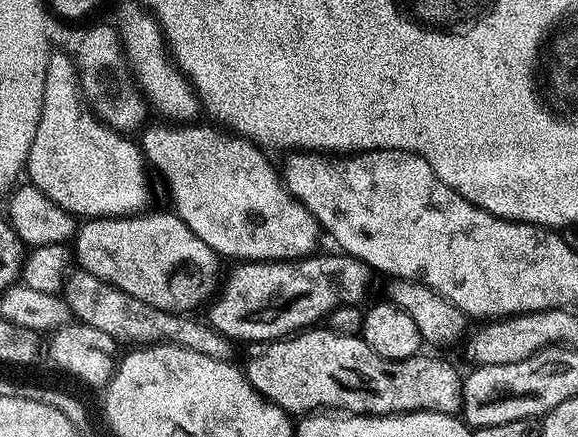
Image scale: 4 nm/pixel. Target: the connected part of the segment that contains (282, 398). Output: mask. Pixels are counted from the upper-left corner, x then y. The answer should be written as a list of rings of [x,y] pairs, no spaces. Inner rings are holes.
[[[311,327],[280,341],[265,342],[244,365],[252,387],[291,415],[310,415],[315,411],[341,411],[346,415],[388,417],[392,413],[457,414],[462,407],[463,378],[446,361],[419,355],[408,359],[384,359],[368,347],[361,336],[334,334],[327,327]]]

